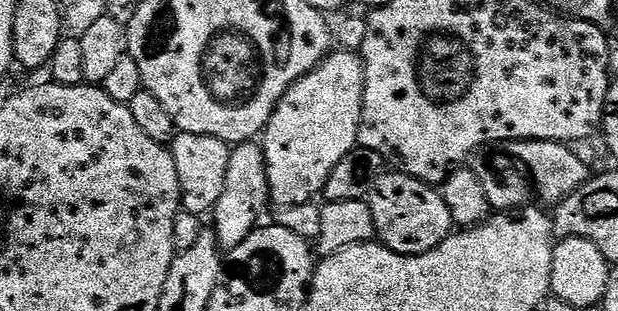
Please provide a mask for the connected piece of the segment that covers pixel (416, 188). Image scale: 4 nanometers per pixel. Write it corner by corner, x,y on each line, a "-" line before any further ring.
385,171
370,183
366,198
370,215
374,215
374,227
379,244
390,251
407,257
417,257
426,251
434,251
454,232
450,207
446,207
444,194
439,188
427,185
403,171

